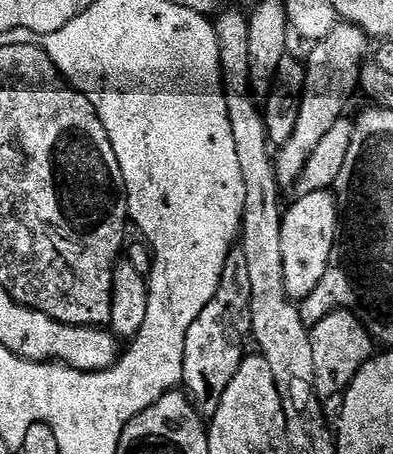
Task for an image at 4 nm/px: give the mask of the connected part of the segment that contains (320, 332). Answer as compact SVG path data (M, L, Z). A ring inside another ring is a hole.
M350 311L330 313L310 329L312 343L312 371L319 397L329 399L345 394L366 362L376 353L376 342L365 325Z

